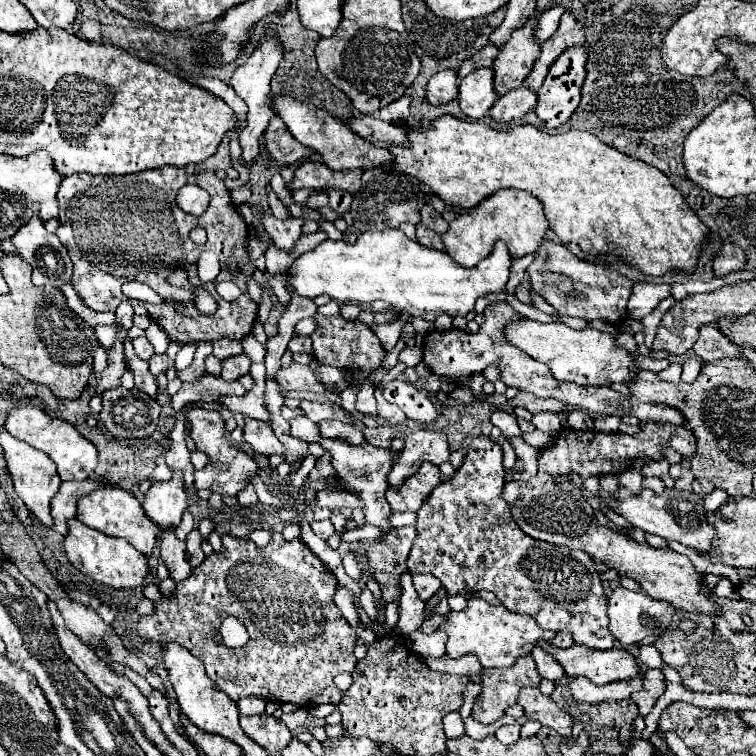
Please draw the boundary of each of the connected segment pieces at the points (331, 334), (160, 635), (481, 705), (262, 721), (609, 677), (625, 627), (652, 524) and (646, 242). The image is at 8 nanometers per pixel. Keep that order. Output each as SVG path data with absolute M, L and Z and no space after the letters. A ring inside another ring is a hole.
M317 316L317 318L319 318L317 330L311 334L313 356L317 362L337 366L343 370L351 370L355 374L359 372L361 376L365 376L371 370L381 366L381 362L385 358L385 350L383 350L379 338L373 334L371 328L367 328L365 324L359 324L359 322L349 322L341 316L337 316L337 318Z
M273 532L269 544L259 548L247 538L223 536L223 550L205 558L185 582L175 586L171 598L163 596L161 602L155 602L155 612L139 620L139 636L161 644L177 642L187 648L205 664L209 678L235 702L243 696L257 696L271 702L297 704L307 710L319 704L337 704L341 692L335 688L333 676L353 672L357 664L353 656L357 636L333 602L335 590L337 578L301 538L289 542L281 532ZM227 616L235 616L249 630L251 638L245 648L229 650L223 644L215 644L213 638Z
M531 656L517 658L509 668L487 668L481 672L481 694L473 706L473 718L489 725L504 715L510 705L517 703L523 686L537 688L541 676L537 676Z
M267 714L241 716L241 728L251 740L263 746L269 754L279 754L293 738L289 728L281 720Z
M539 640L547 654L551 654L565 670L569 678L585 676L595 684L609 684L615 680L627 680L639 674L639 666L627 650L611 648L611 650L591 650L585 646L573 644L571 648L557 648L551 642Z
M617 586L615 592L609 596L609 608L607 608L609 630L615 636L615 640L619 640L623 646L639 644L647 636L661 636L673 622L675 610L677 608L665 600L655 600L655 598L645 596L645 592L631 592Z
M619 486L613 494L605 492L603 488L599 490L601 502L615 514L623 516L629 524L635 528L641 528L645 532L657 534L665 540L677 540L685 546L691 546L695 550L707 552L711 548L713 540L713 528L705 524L705 508L703 508L703 498L695 496L695 492L685 492L677 488L665 488L661 494L655 494L653 490L643 488L641 494L631 494L631 490Z
M441 116L427 128L411 128L407 136L411 148L389 148L395 156L393 168L427 184L443 202L471 210L501 188L525 190L543 204L549 228L557 234L559 242L577 244L593 256L613 254L621 258L623 264L647 276L665 276L671 270L693 274L701 248L709 242L709 228L661 170L609 148L589 132L569 130L559 136L549 136L529 124L493 130L485 122L463 122L453 116Z

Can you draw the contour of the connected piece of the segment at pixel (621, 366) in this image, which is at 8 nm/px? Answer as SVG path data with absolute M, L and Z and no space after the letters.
M521 320L505 328L507 340L529 354L531 358L549 366L557 380L575 382L581 386L611 386L611 384L631 384L635 374L641 370L635 364L635 356L629 354L615 342L615 336L595 328L569 328L561 322L541 324L535 320Z

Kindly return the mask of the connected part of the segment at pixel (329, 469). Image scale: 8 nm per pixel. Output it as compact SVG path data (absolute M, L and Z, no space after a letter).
M325 454L323 458L317 460L313 472L307 476L307 482L317 482L321 478L335 478L335 472L333 472L333 466L331 466L331 460L329 460L329 454Z

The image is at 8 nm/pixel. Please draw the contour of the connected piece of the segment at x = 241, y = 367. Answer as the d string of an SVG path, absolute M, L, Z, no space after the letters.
M245 354L227 358L227 360L223 362L223 372L221 372L223 380L231 382L231 380L239 380L241 376L249 374L249 364L251 364L251 360L249 360Z

